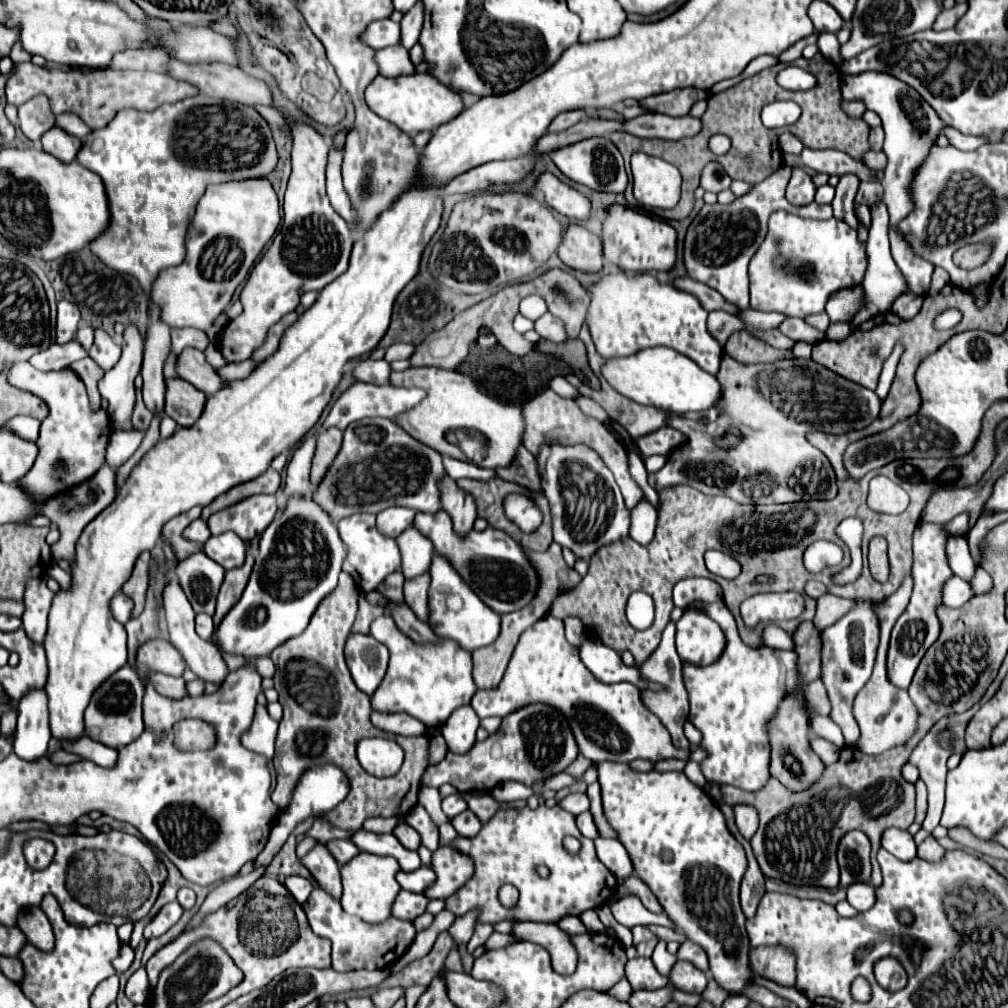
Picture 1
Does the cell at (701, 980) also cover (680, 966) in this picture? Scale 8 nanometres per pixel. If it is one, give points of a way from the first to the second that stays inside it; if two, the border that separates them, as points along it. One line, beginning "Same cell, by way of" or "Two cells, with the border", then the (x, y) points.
Same cell, by way of (688, 976)

